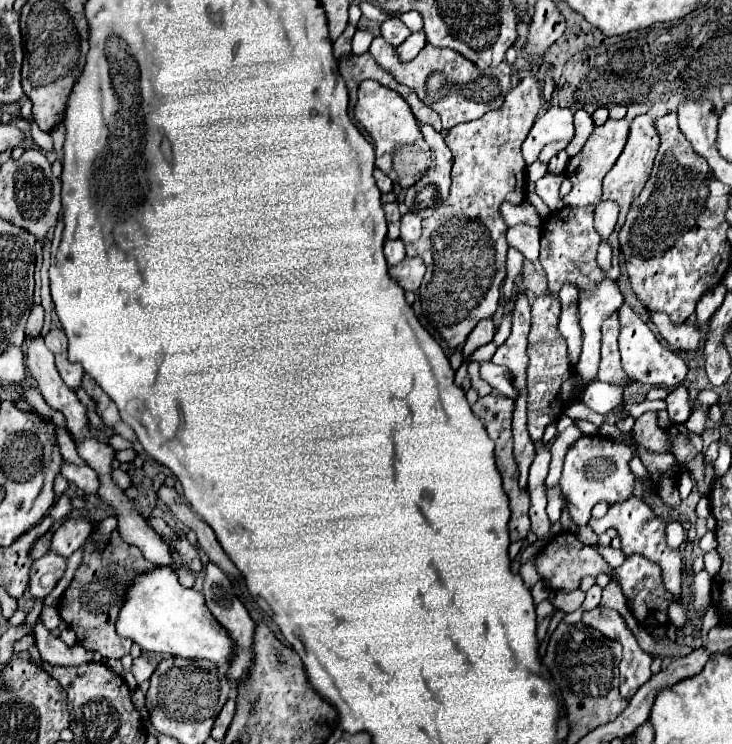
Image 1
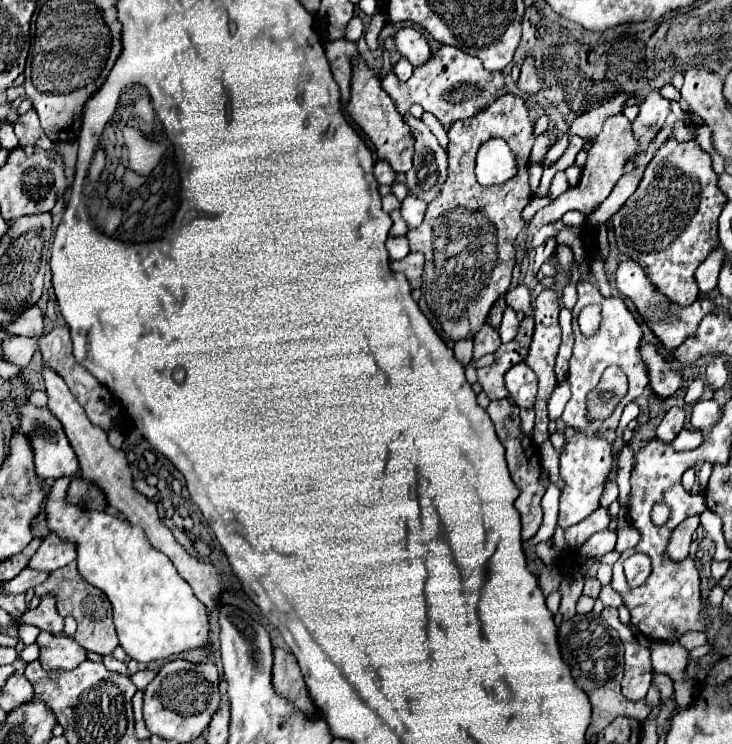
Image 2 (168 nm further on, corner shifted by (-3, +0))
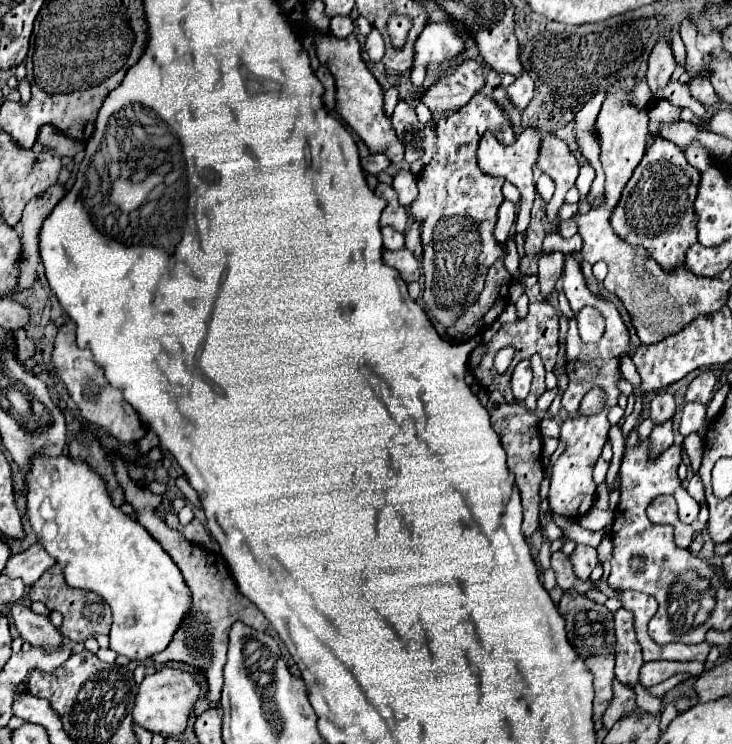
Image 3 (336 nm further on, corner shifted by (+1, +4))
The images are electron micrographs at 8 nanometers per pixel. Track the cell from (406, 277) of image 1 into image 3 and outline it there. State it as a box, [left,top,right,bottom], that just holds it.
[384,249,420,283]

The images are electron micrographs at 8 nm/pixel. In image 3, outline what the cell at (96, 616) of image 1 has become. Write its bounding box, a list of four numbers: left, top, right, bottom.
[30,565,110,643]

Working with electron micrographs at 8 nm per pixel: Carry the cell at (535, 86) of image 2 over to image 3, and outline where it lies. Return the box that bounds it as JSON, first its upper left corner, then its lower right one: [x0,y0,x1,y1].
[506,71,534,109]

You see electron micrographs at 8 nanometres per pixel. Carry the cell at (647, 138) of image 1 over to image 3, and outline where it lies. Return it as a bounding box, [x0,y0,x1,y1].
[646,39,676,107]

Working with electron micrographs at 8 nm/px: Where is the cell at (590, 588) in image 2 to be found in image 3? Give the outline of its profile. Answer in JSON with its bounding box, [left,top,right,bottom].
[570,545,598,581]

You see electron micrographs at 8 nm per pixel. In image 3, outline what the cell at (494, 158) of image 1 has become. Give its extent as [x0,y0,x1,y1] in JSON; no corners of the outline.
[410,93,516,327]

